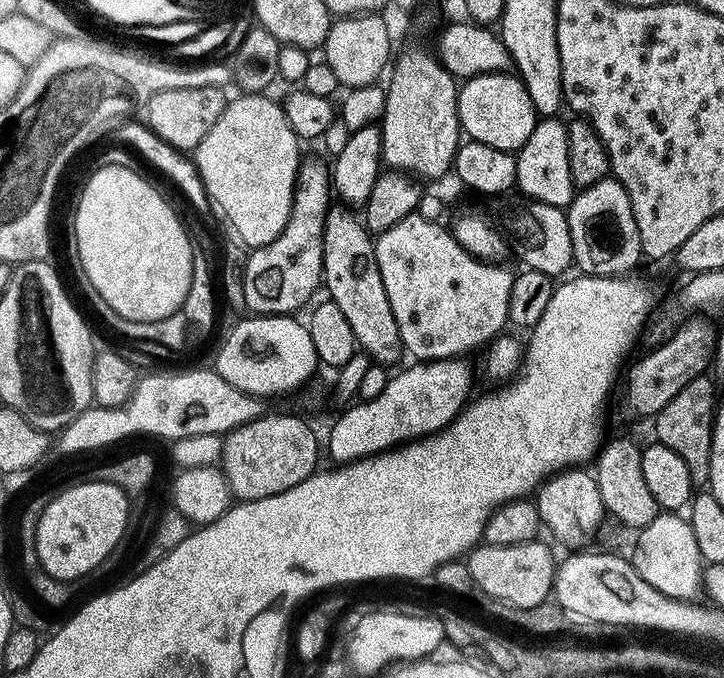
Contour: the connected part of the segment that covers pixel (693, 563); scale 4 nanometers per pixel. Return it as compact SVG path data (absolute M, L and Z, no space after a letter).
M661 512L657 515L653 522L638 532L636 548L630 559L642 580L667 597L689 602L699 597L704 563L693 528L683 515L676 512Z

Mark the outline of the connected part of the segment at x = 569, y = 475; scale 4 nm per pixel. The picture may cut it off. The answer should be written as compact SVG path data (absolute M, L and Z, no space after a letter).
M577 466L555 473L540 485L534 500L540 512L541 525L558 543L565 544L568 550L587 549L600 523L606 520L602 494L598 494L595 475L591 471L584 471L588 470Z

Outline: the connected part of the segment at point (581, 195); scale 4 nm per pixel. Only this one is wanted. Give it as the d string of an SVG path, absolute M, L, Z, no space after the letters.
M605 178L594 182L594 186L579 189L567 205L568 229L572 243L572 259L575 267L586 276L624 276L633 271L639 260L642 260L638 222L634 222L634 210L630 206L630 194L615 178Z

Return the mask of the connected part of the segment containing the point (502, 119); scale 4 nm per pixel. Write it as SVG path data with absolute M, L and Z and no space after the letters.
M506 71L469 76L459 85L458 92L461 97L472 96L472 101L462 108L462 128L471 139L486 142L486 146L498 146L498 150L519 152L538 119L534 102L530 102L530 94L519 75Z

